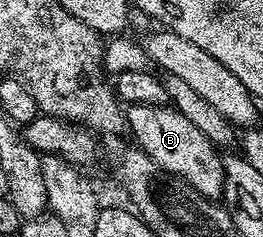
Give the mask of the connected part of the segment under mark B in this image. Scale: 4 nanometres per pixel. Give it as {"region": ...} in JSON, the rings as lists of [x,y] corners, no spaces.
{"region":[[[131,105],[125,111],[125,123],[135,134],[134,146],[145,152],[168,175],[176,176],[206,199],[218,200],[223,193],[221,155],[209,137],[197,129],[171,105]]]}

